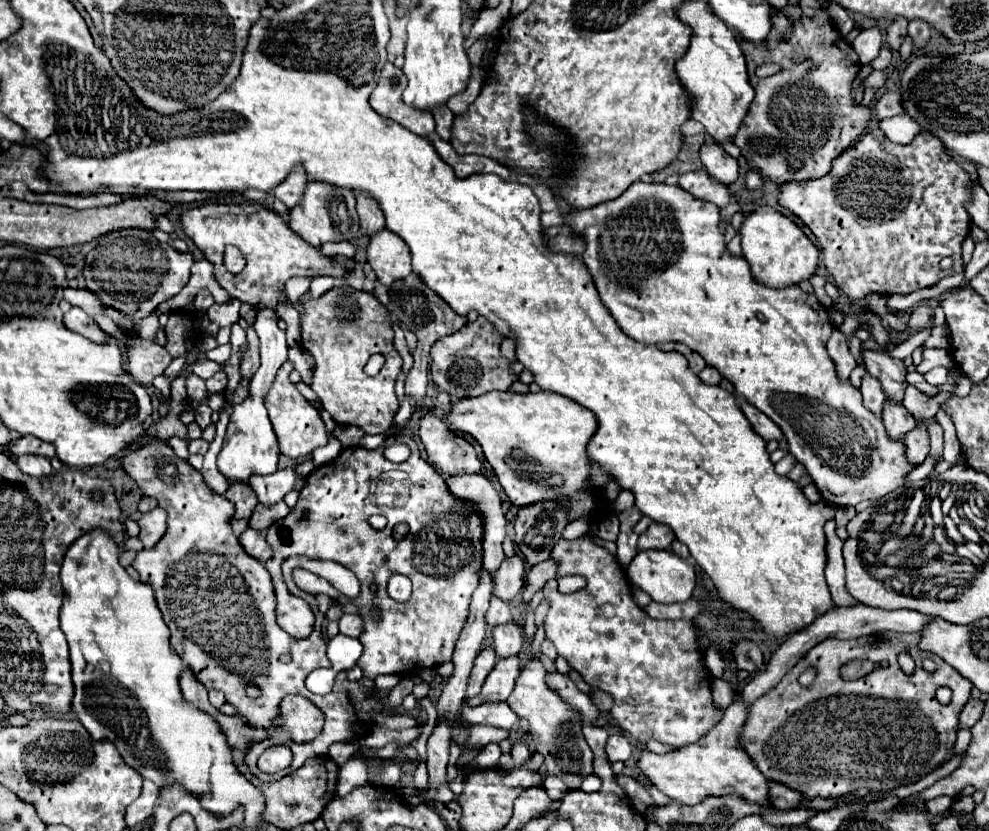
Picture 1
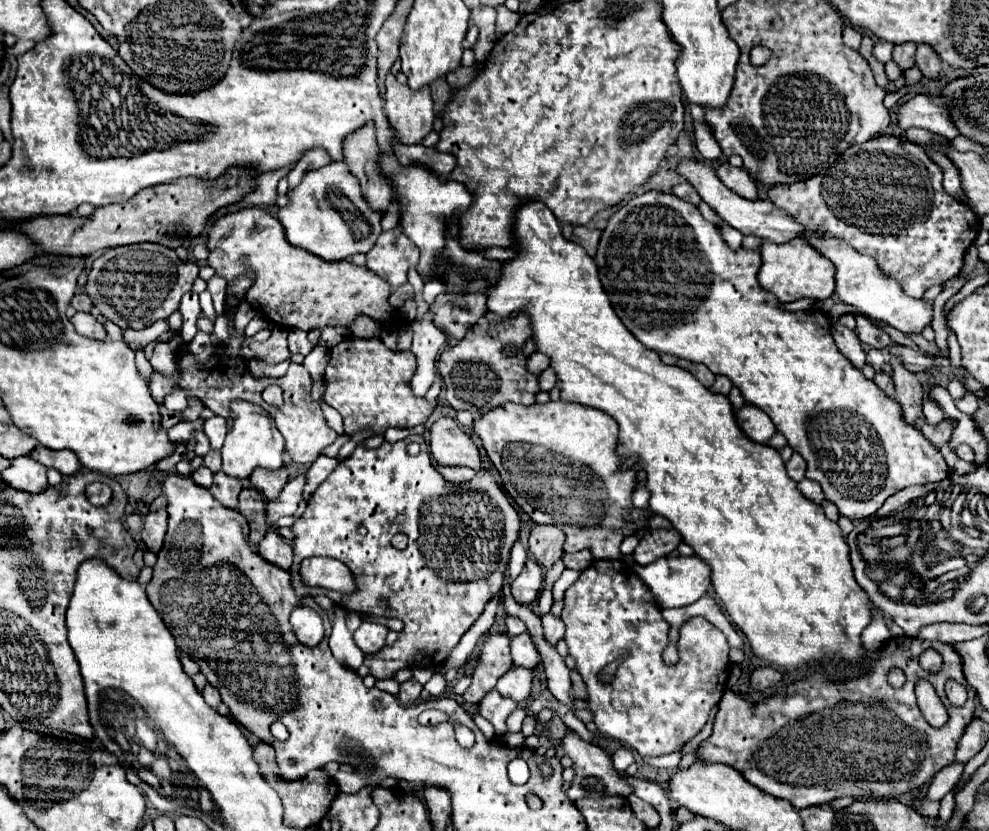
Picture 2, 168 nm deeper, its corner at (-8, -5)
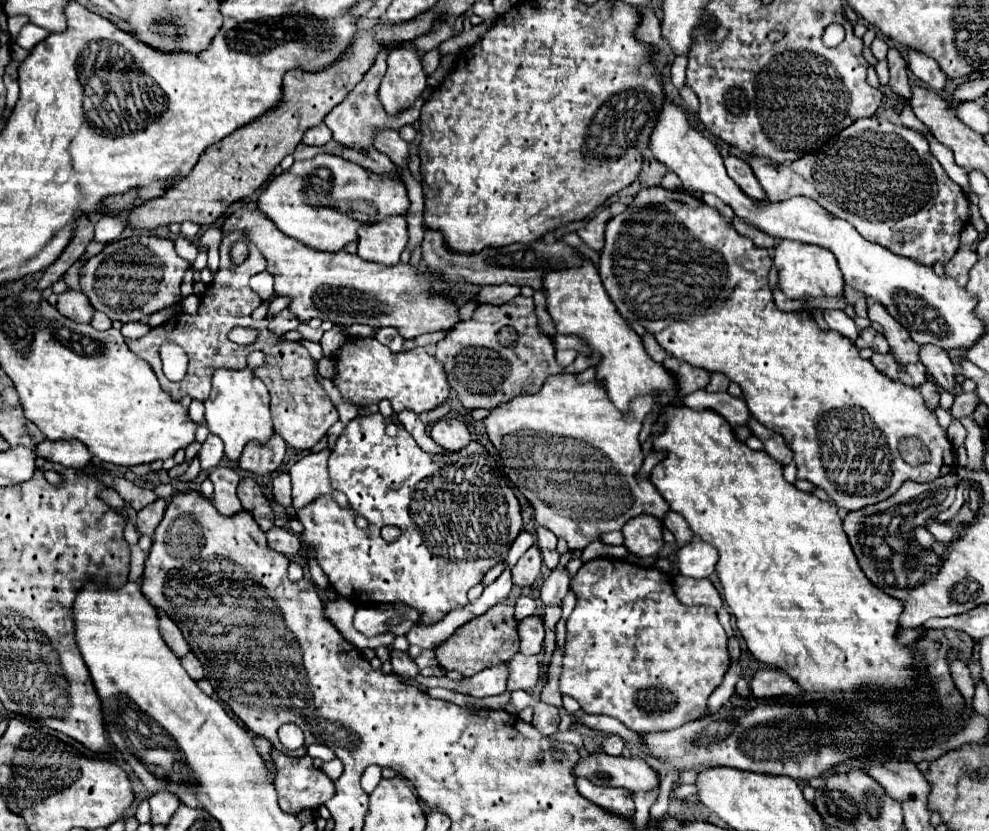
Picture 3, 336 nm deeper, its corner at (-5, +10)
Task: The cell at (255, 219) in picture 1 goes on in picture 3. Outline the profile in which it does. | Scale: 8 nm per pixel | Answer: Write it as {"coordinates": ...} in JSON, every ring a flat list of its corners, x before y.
{"coordinates":[[242,209,229,215,221,228,223,235,241,231,245,237,263,253,267,259,267,271,275,277,275,295,289,297,289,311,297,313,299,321,309,321,313,317,321,321,331,321,335,325,365,323,375,329,395,327,405,339,413,339,423,333,451,329,459,321,459,313,453,303,437,291,429,297,435,279,427,269,415,271,409,263,397,263,393,267,377,265,365,261,347,251,325,253,309,249,291,237,285,237,273,221,265,217,259,209]]}

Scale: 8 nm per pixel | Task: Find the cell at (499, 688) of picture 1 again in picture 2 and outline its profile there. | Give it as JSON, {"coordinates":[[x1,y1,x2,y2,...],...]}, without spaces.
{"coordinates":[[514,666,514,668,510,668,510,670,498,680,496,690,498,690,502,696,512,698,514,702,520,702,520,700,530,698,532,680,534,680,534,672,532,672,532,670]]}

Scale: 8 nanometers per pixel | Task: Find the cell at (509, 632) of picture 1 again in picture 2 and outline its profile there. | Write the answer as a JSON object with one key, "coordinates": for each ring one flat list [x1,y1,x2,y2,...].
{"coordinates":[[524,632,520,636,514,636,512,642,510,642,510,650,512,650,514,666,522,666,522,668,534,670,538,666,538,662,540,662,540,654,536,652,528,632]]}

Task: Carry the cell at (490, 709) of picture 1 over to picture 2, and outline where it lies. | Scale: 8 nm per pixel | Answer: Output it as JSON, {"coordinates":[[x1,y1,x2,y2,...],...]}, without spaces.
{"coordinates":[[490,690,480,702,478,702,478,712,492,722,494,730,498,736,506,734,506,718,508,714,516,708,514,700,508,700,504,696,500,696,496,690]]}

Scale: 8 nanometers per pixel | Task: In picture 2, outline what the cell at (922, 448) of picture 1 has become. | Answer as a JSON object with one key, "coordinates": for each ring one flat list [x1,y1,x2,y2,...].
{"coordinates":[[946,418,946,420,942,420,940,424,924,424,920,430,922,430,922,434,924,434,936,448,940,448,944,442,950,440,954,426,956,426,956,422,952,422,952,420]]}

